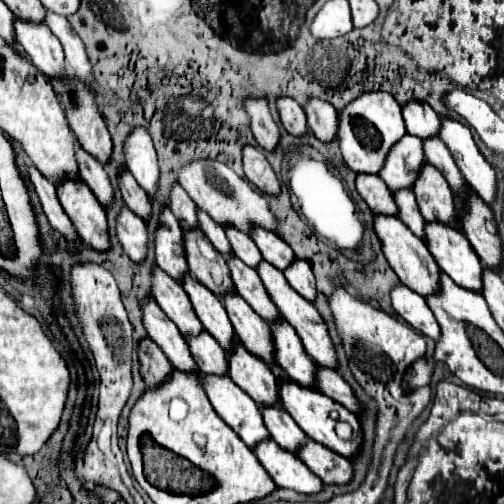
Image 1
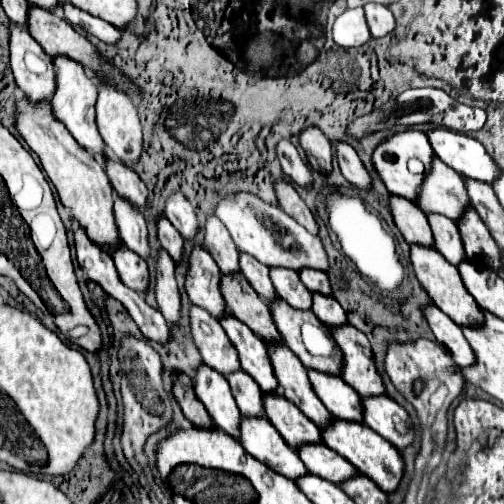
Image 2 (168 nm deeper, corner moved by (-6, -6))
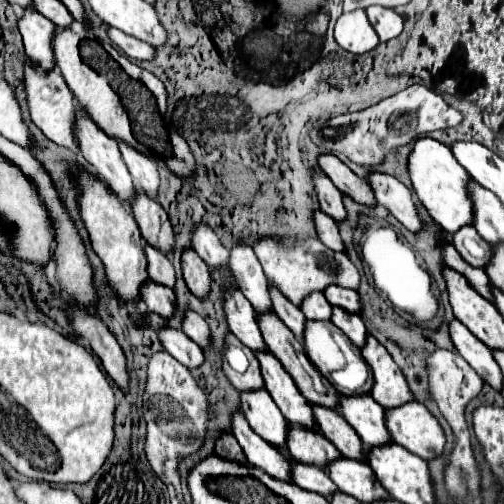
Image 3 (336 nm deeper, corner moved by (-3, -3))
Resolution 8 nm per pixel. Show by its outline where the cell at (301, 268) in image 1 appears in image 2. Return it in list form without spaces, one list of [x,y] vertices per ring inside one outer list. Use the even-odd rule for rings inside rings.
[[[312,293],[312,313],[328,323],[328,325],[344,325],[346,323],[346,313],[344,309],[338,305],[338,301],[330,295],[320,295],[320,293]]]

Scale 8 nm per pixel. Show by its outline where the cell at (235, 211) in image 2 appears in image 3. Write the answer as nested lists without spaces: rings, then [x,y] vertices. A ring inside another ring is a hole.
[[[317,238],[303,240],[297,246],[285,246],[279,240],[255,240],[251,242],[251,248],[261,260],[263,270],[271,280],[271,284],[295,306],[301,306],[305,296],[309,296],[311,292],[323,292],[323,288],[329,284],[337,284],[341,288],[351,288],[351,290],[359,290],[361,286],[361,274],[357,266],[349,260],[349,256],[333,252]]]

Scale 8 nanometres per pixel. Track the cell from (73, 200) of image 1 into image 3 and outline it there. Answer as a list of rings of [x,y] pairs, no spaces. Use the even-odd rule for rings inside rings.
[[[149,280],[141,286],[141,296],[143,296],[143,302],[147,304],[147,308],[165,320],[173,318],[179,312],[175,306],[175,300],[177,300],[175,292],[171,288],[155,284],[153,280]]]

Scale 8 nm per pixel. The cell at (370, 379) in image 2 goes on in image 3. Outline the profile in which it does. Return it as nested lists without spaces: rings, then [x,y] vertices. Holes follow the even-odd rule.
[[[369,336],[361,354],[373,370],[375,384],[373,384],[371,396],[383,408],[397,408],[401,404],[415,400],[415,396],[407,384],[407,378],[403,376],[401,368],[393,362],[393,358],[385,350],[385,346],[381,346],[373,336]]]

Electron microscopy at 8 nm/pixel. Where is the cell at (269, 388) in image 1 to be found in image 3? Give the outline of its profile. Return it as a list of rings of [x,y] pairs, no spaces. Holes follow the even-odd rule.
[[[295,426],[289,430],[287,450],[293,456],[293,460],[317,468],[325,468],[329,460],[341,458],[341,452],[337,452],[337,448],[323,434],[305,428],[295,428]]]

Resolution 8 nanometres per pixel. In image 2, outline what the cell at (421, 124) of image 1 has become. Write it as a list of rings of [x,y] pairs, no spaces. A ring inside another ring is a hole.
[[[438,127],[438,129],[430,129],[426,137],[434,153],[460,175],[490,183],[500,173],[500,167],[492,161],[486,149],[476,139],[464,133]]]

